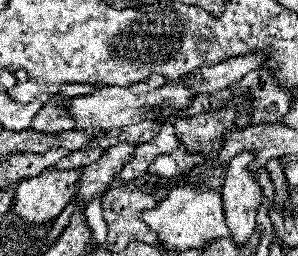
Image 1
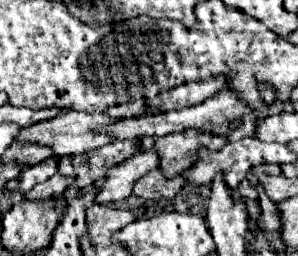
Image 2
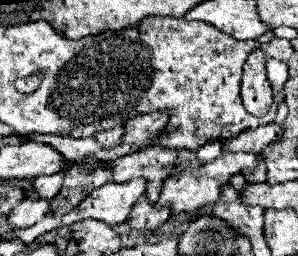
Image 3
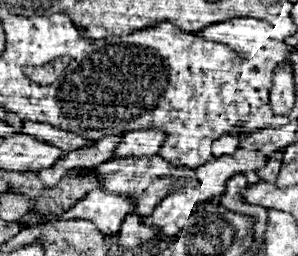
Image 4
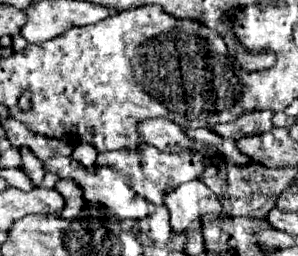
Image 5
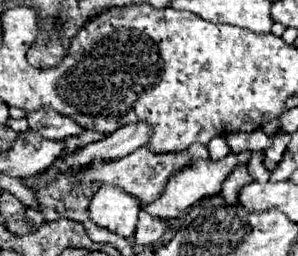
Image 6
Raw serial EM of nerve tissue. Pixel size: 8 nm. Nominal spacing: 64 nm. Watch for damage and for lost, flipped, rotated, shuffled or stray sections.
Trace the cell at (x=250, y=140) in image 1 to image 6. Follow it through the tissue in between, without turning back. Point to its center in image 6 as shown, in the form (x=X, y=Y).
(x=200, y=180)

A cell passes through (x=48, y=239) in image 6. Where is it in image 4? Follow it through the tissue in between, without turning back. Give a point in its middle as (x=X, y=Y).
(x=66, y=245)

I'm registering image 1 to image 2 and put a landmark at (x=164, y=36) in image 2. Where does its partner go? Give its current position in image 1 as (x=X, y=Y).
(x=187, y=22)

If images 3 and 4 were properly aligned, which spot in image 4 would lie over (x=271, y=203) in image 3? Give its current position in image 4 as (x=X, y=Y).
(x=280, y=203)

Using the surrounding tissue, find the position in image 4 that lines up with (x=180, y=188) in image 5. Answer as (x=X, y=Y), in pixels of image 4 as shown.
(x=109, y=202)

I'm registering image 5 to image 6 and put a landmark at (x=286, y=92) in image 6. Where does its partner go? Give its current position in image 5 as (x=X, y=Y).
(x=16, y=103)

